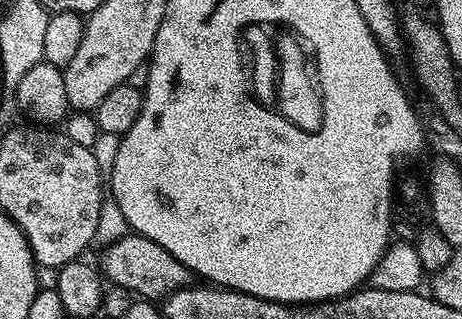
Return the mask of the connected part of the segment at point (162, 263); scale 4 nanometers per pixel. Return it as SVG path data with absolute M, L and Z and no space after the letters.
M129 231L122 239L103 246L102 252L98 265L103 276L140 299L163 299L174 291L187 289L194 277L170 251L166 251L166 247L154 243L154 239L146 239L141 233Z

